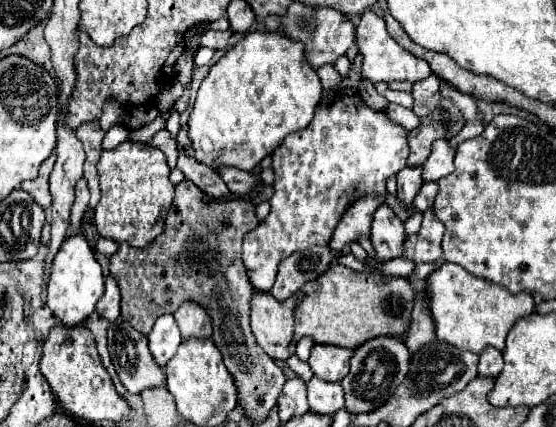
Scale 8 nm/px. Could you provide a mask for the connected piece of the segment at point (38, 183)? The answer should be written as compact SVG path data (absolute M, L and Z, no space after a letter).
M49 156L49 158L41 164L41 168L39 168L39 176L37 176L35 180L31 180L31 182L23 182L23 184L21 184L21 188L23 188L25 192L29 192L29 194L35 198L35 202L37 202L39 206L43 206L43 208L49 208L49 206L51 206L49 174L51 174L51 170L53 170L53 164L55 164L55 156Z

